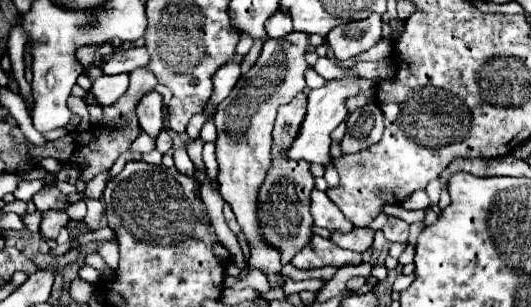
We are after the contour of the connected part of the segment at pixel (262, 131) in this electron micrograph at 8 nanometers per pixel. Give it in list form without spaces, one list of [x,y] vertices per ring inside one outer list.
[[[290,32],[284,38],[268,38],[260,52],[260,58],[252,66],[252,70],[240,78],[230,94],[228,110],[224,110],[224,102],[218,106],[214,114],[214,124],[218,130],[216,138],[216,160],[218,160],[218,184],[224,202],[232,206],[238,224],[242,226],[242,234],[250,246],[248,270],[242,270],[238,278],[226,278],[224,286],[234,286],[238,280],[244,280],[252,270],[260,270],[266,274],[270,282],[270,290],[282,286],[280,282],[280,250],[268,246],[264,242],[264,234],[260,234],[258,222],[258,190],[264,184],[266,172],[272,166],[272,128],[276,110],[280,104],[292,102],[292,98],[306,88],[304,74],[310,68],[306,62],[306,52],[310,48],[306,32]]]

